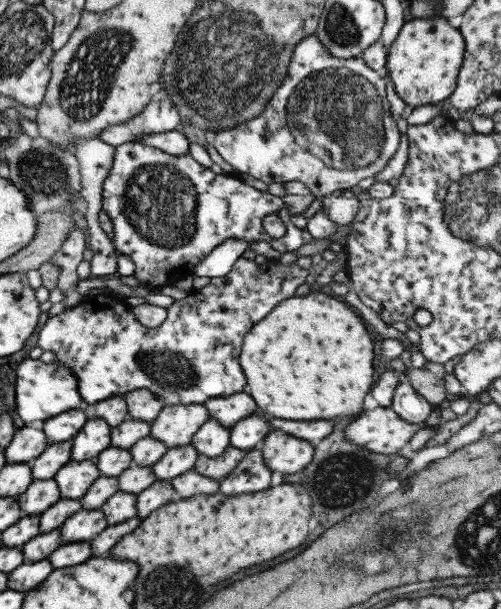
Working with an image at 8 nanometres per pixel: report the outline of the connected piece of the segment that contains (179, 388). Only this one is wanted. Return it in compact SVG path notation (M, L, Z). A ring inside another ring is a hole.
M239 257L231 270L225 276L217 276L210 278L209 283L198 290L191 289L189 295L186 295L180 300L174 300L173 303L166 308L165 320L157 326L157 328L145 328L135 320L132 308L127 306L123 300L119 300L116 296L110 294L88 295L86 294L77 306L64 309L59 314L48 318L43 318L40 330L38 333L37 345L41 350L51 350L55 354L54 362L59 362L65 365L67 369L73 371L78 381L78 394L84 401L85 405L100 402L112 398L116 395L125 395L138 389L144 389L151 392L163 404L163 406L173 407L176 404L202 404L207 399L218 397L227 397L237 392L245 391L246 381L241 366L239 366L239 351L245 333L259 320L265 318L271 312L271 308L279 304L281 300L291 298L294 295L297 286L305 283L305 277L308 270L301 270L296 263L281 264L274 259L265 259L261 264L256 264L253 260Z

